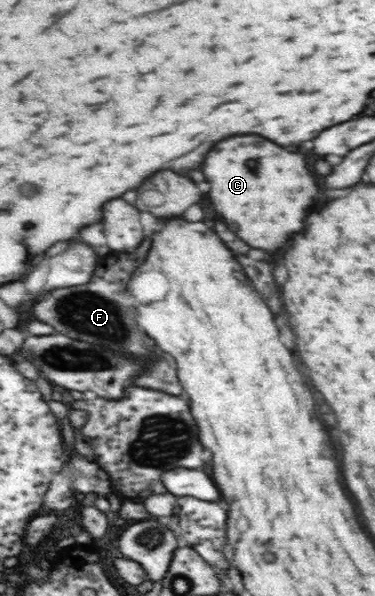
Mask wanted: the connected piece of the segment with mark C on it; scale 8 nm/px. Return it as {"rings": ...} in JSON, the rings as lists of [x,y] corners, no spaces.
{"rings":[[[243,135],[233,137],[227,141],[221,141],[213,147],[213,151],[207,155],[207,161],[203,165],[203,173],[207,181],[211,183],[211,203],[215,209],[223,215],[223,219],[229,223],[231,229],[251,247],[261,251],[279,251],[287,243],[291,243],[293,237],[303,229],[303,223],[307,223],[309,213],[317,205],[317,197],[321,193],[321,187],[309,169],[309,163],[303,155],[295,155],[285,151],[283,147],[259,137],[259,135]]]}

